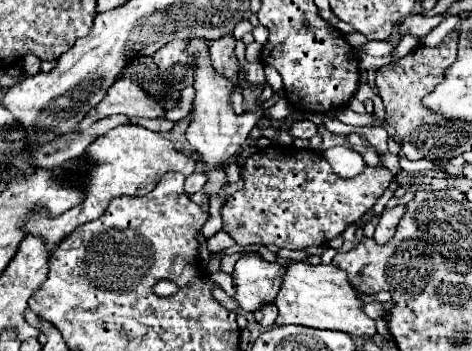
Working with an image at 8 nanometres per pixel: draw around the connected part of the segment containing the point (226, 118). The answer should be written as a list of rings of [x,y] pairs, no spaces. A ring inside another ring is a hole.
[[[191,40],[189,42],[189,54],[195,54],[197,72],[195,72],[195,102],[193,102],[195,118],[187,128],[187,140],[197,150],[203,166],[205,166],[207,184],[203,186],[203,190],[207,196],[215,196],[221,188],[229,186],[229,180],[225,174],[225,162],[239,154],[239,150],[243,148],[243,144],[249,138],[249,132],[257,124],[257,120],[262,117],[270,118],[265,111],[258,111],[258,115],[247,112],[247,114],[237,116],[231,110],[229,94],[233,92],[233,84],[229,84],[229,80],[225,80],[223,76],[219,76],[213,70],[207,46],[209,46],[209,42],[205,42],[205,40]]]

